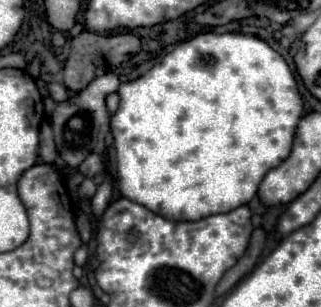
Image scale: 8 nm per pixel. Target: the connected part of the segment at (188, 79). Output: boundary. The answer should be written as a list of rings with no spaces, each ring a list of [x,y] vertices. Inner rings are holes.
[[[201,33],[201,35],[195,35],[195,37],[179,43],[171,53],[167,53],[145,75],[141,75],[139,79],[135,79],[131,83],[123,83],[119,87],[119,97],[121,97],[119,109],[115,111],[115,115],[111,119],[113,145],[117,149],[119,191],[123,197],[151,209],[153,213],[159,213],[161,217],[177,219],[177,221],[197,221],[197,219],[203,219],[203,217],[209,217],[215,213],[227,213],[231,209],[237,209],[239,205],[247,205],[255,197],[257,187],[259,187],[261,179],[265,177],[265,173],[289,157],[295,127],[303,113],[303,101],[297,91],[295,77],[293,77],[289,65],[285,63],[285,59],[275,49],[271,49],[265,41],[251,37],[251,35],[239,35],[239,33],[223,33],[223,35]],[[259,101],[269,101],[269,129],[263,129],[265,117],[263,117],[263,111],[259,109]]]

